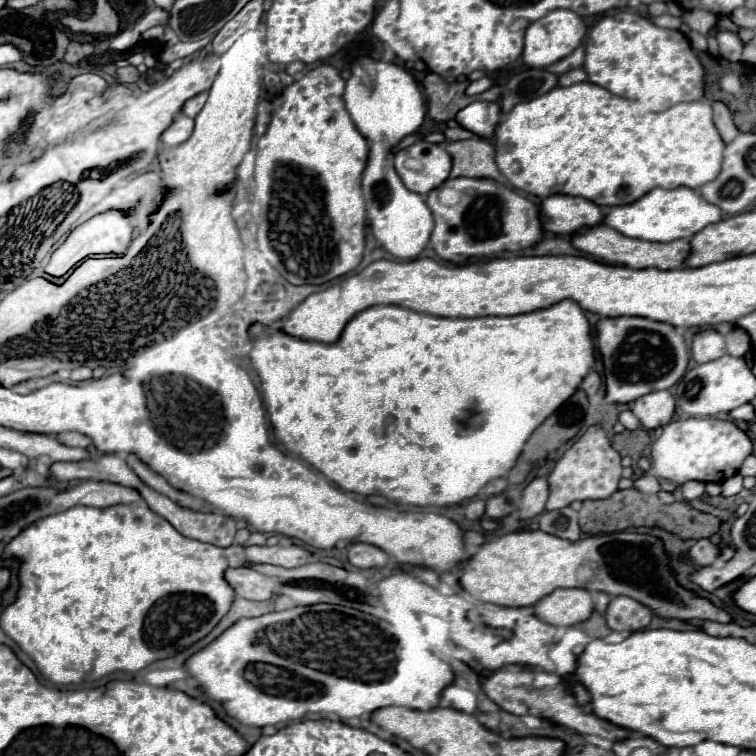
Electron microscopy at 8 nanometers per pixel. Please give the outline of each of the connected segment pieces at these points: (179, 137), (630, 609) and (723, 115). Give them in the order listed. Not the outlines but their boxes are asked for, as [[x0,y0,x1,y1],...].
[[161,114,195,146],[605,596,653,632],[713,102,739,144]]

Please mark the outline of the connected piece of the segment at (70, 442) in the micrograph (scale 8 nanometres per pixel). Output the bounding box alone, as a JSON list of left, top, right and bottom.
[61,432,91,448]

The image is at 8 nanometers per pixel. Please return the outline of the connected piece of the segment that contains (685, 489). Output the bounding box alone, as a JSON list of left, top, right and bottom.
[681,482,705,500]

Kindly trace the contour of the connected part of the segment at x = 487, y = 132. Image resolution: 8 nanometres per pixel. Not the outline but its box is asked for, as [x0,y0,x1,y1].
[457,102,499,138]

